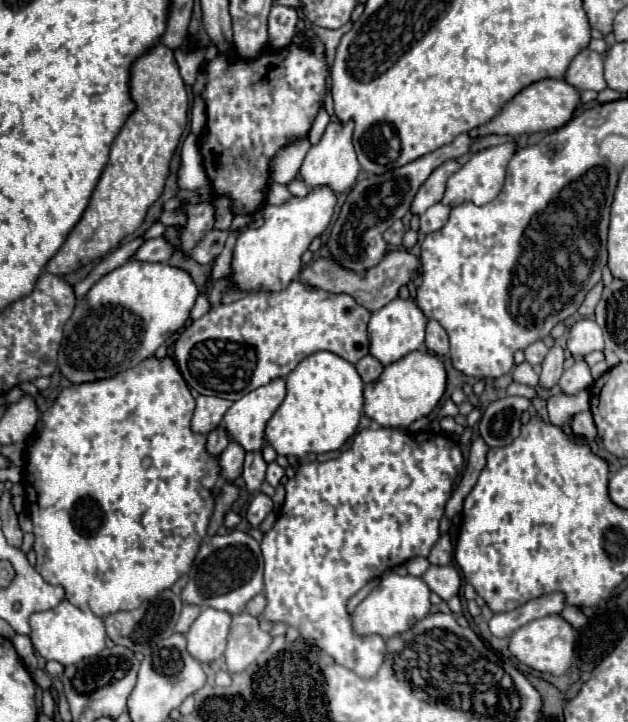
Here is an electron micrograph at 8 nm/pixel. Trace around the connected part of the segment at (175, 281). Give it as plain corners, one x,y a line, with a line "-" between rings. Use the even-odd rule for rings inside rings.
126,261
122,267
104,275
82,301
78,301
72,317
64,327
64,339
58,353
58,369
72,383
94,383
100,379
110,379
118,373
124,373
144,359
152,357
154,351
164,345
190,317
198,289
188,273
164,265
164,263
142,263

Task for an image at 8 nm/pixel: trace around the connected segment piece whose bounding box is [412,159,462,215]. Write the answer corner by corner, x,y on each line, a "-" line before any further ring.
450,159
446,163
442,163
438,169
432,171
432,175
422,183
420,191
416,193
414,197
414,203
412,203
412,213
420,215
424,213
428,207
436,205
440,201
440,197
444,195
444,189
446,189
446,179
456,173
462,165
456,161
456,159

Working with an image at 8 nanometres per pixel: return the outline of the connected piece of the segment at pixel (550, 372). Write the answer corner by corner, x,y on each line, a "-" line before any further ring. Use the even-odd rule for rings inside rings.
554,345
550,349
550,353
546,355
544,363
542,363
542,371
540,371
540,387
542,389
552,389
564,371
564,349

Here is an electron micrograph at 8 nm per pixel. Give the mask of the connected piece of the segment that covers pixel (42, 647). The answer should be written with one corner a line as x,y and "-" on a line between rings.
64,599
58,607
42,611
42,613
34,613
30,617
30,639
34,649
46,659
54,659
62,665
74,665
80,663
86,657
92,657
96,653
100,653
106,645
106,631
104,631
104,619
96,617
92,611
82,611
80,607
72,605
68,599

